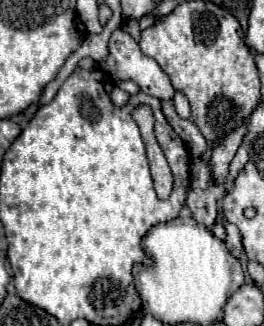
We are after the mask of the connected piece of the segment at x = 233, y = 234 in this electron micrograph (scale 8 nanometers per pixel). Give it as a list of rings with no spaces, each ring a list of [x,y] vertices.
[[[224,223],[224,229],[226,229],[226,247],[228,251],[234,255],[234,257],[240,257],[244,247],[242,247],[242,235],[240,235],[240,229],[234,225],[234,223]]]

